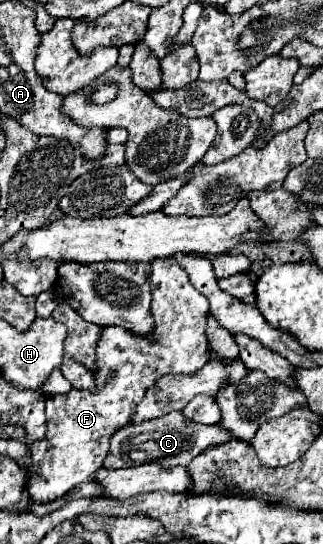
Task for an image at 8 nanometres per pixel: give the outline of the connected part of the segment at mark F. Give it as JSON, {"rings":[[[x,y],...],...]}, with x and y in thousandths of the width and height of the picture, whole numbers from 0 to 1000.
{"rings":[[[526,474],[471,482],[464,529],[464,574],[477,585],[471,610],[458,618],[427,618],[372,599],[322,599],[297,632],[297,713],[223,713],[211,724],[142,732],[142,805],[93,824],[105,868],[87,882],[87,904],[105,923],[192,915],[217,897],[316,860],[347,798],[409,776],[421,746],[489,695],[526,684],[588,688],[644,665],[650,647],[632,614],[644,551],[588,522],[570,496]]]}

